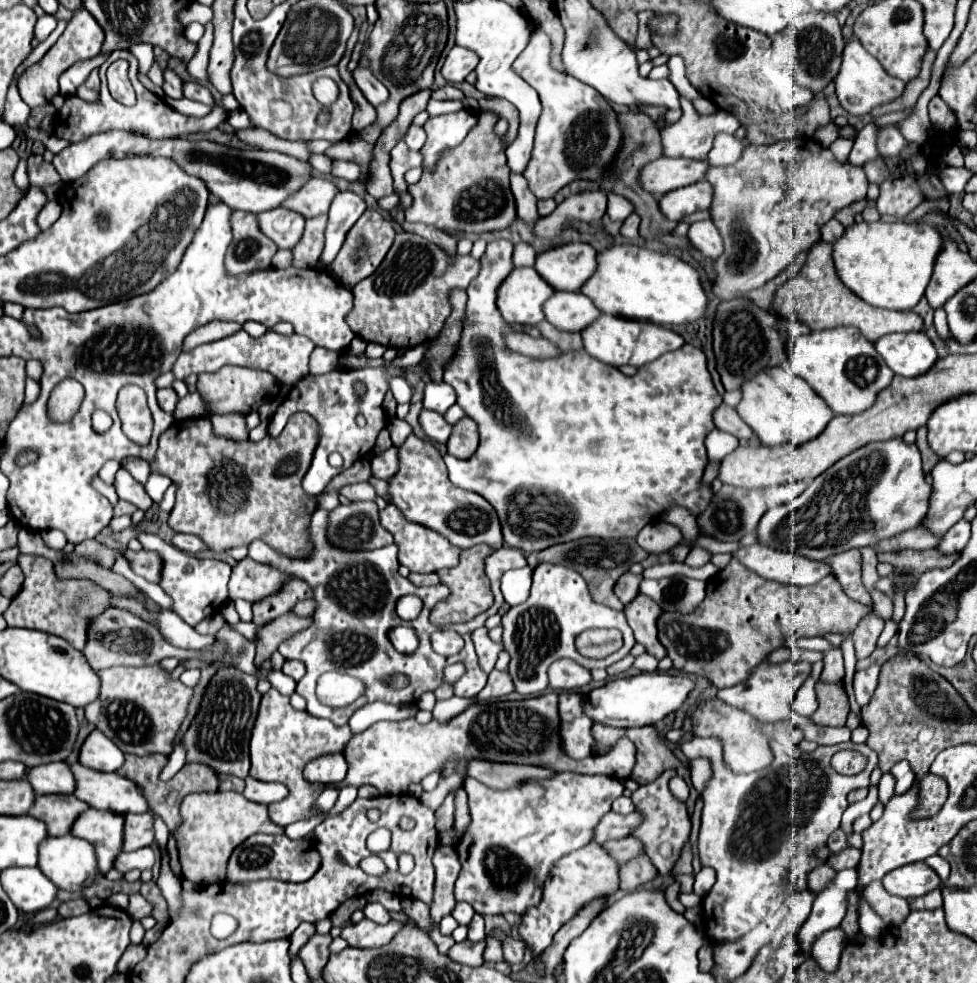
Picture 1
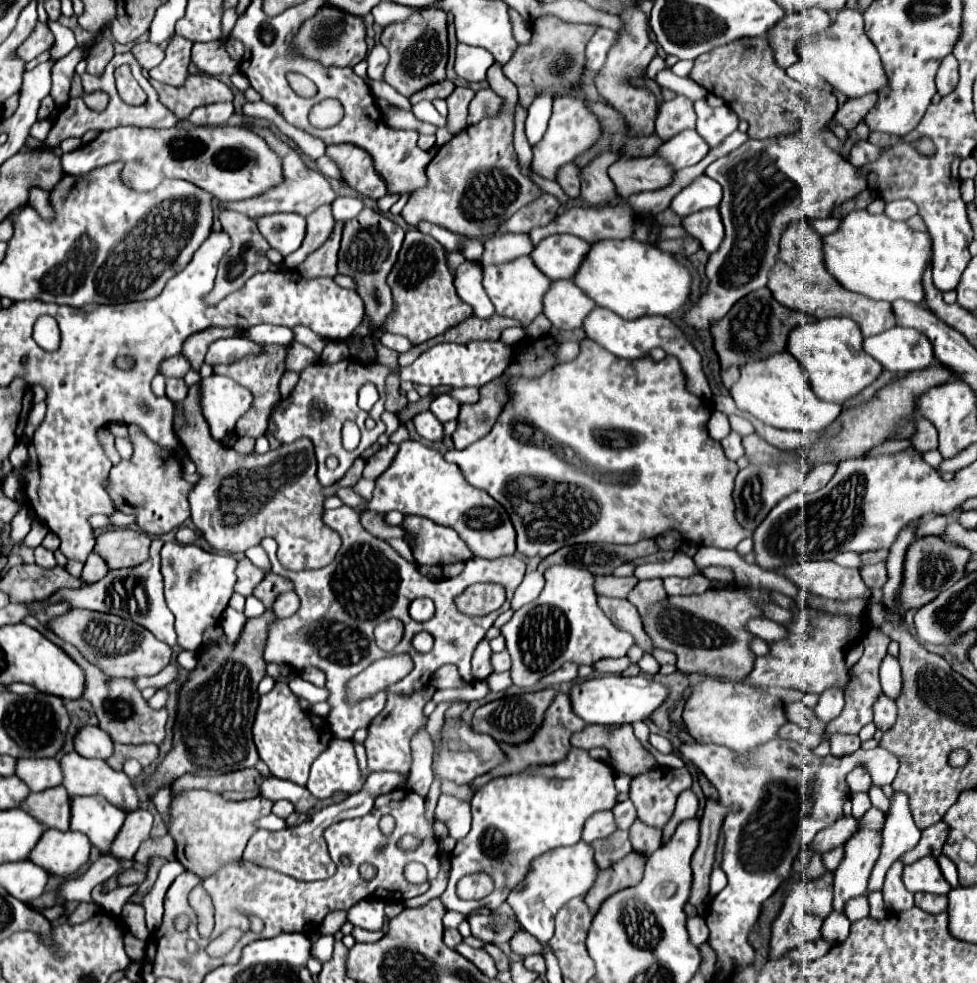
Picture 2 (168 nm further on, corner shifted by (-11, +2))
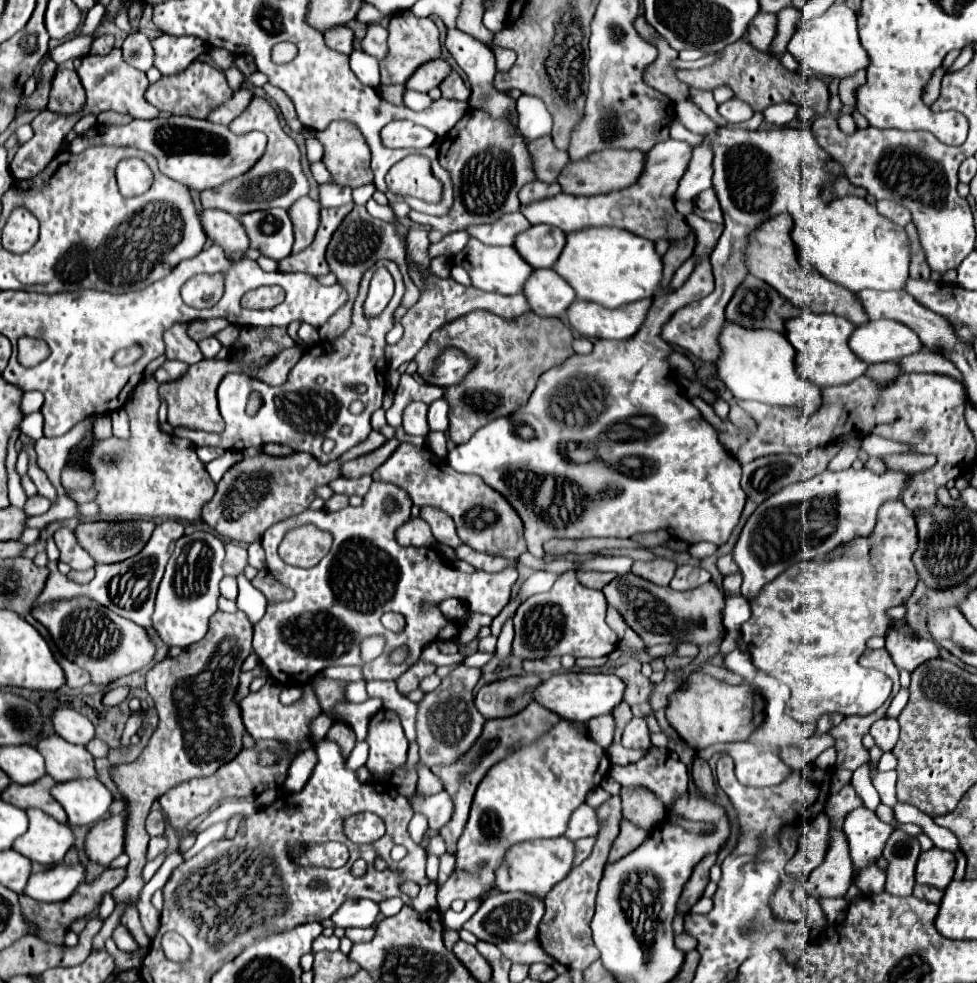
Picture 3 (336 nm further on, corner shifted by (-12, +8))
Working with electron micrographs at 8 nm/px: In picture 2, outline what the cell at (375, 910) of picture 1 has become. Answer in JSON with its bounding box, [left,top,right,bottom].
[347,900,385,930]

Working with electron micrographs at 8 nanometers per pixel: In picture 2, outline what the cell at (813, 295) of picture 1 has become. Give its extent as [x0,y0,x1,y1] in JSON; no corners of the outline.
[767,222,895,336]

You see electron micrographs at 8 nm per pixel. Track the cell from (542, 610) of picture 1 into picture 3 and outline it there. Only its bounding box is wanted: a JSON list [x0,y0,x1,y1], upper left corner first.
[512,570,618,660]

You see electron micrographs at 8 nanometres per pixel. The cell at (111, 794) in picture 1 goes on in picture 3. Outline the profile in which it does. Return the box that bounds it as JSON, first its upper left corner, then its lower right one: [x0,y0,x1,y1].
[36,736,96,782]

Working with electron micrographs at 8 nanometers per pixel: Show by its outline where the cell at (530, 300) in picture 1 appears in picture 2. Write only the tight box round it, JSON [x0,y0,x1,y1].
[483,256,551,326]

